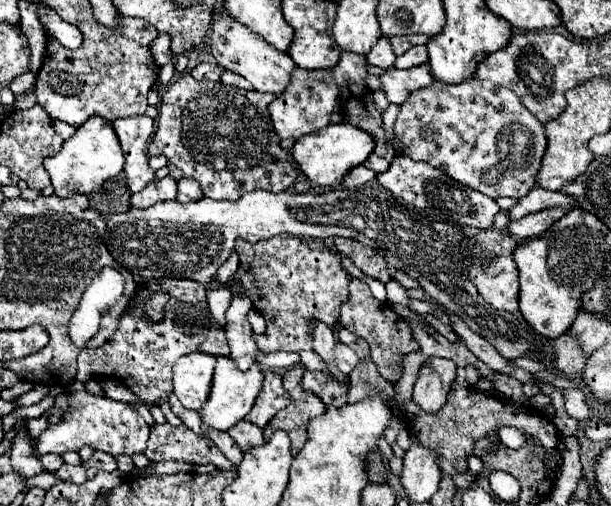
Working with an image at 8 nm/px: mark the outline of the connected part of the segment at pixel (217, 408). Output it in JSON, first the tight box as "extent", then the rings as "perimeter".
{"extent":[199,356,263,430],"perimeter":[[[229,356],[217,358],[215,364],[215,374],[213,374],[213,386],[209,392],[209,400],[205,402],[203,410],[199,412],[203,422],[209,424],[211,428],[217,430],[229,430],[233,424],[237,424],[239,420],[245,418],[245,414],[253,408],[255,398],[259,396],[259,390],[263,388],[263,370],[259,368],[257,362],[251,364],[249,370],[239,370],[235,366],[235,362],[231,362]]]}

